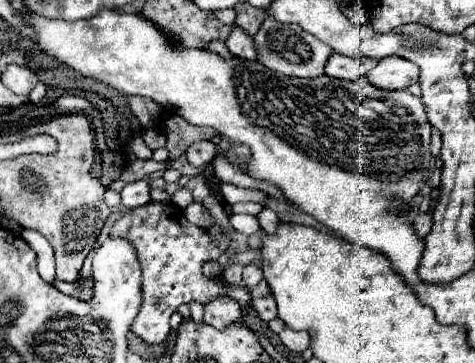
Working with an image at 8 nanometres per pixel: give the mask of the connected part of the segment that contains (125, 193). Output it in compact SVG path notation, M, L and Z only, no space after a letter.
M140 179L140 181L132 181L128 183L124 189L122 189L122 203L128 207L128 209L134 209L134 207L142 207L150 201L150 187L148 187L148 181L146 179Z

